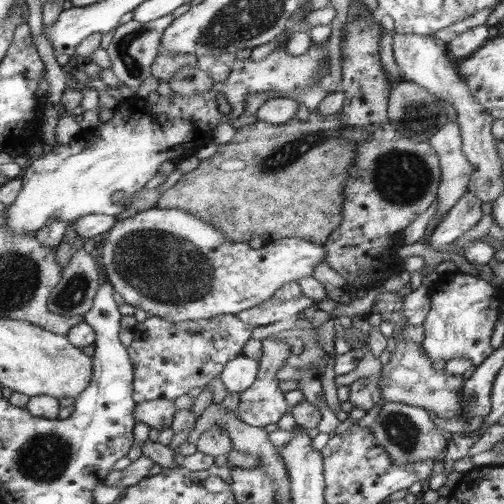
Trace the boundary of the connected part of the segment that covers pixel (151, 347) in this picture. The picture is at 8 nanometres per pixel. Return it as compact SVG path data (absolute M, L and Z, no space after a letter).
M222 314L200 320L170 322L159 316L149 316L144 323L133 329L133 341L128 347L135 366L133 372L133 400L142 403L148 400L172 400L188 395L190 390L206 387L225 370L226 363L240 356L244 345L250 340L252 326L237 315Z

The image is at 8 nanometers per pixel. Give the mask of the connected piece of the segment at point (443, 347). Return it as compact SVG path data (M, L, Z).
M457 273L449 275L446 283L437 284L430 292L430 310L423 322L424 338L420 342L421 350L432 361L467 358L475 367L482 364L493 352L490 336L494 330L494 322L498 320L500 298L498 290L490 282L478 275Z

